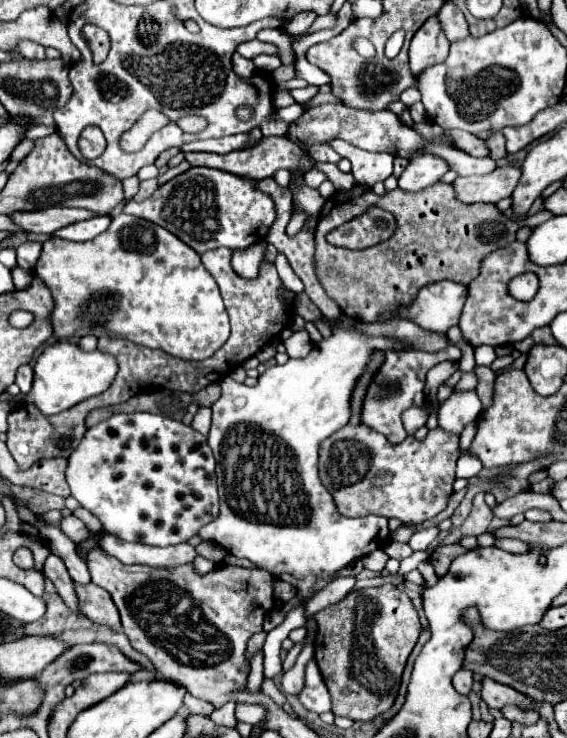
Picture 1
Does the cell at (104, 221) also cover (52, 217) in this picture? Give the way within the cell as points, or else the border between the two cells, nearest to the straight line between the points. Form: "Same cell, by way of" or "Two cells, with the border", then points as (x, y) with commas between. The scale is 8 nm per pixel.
Two cells, with the border (54, 235), (54, 233), (57, 233), (60, 229), (65, 229), (65, 226), (70, 226), (76, 224), (77, 222), (93, 219), (96, 218), (98, 215)

